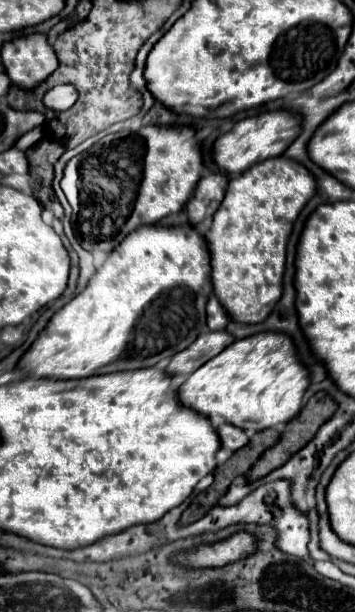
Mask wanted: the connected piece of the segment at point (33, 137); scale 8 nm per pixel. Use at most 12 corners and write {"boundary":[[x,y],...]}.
{"boundary":[[42,127],[32,129],[18,141],[18,149],[26,151],[30,145],[38,143]]}

